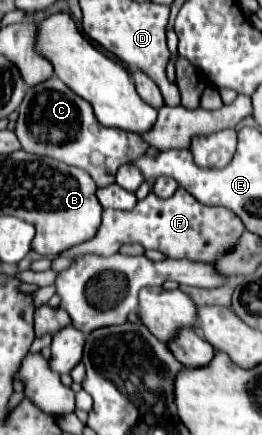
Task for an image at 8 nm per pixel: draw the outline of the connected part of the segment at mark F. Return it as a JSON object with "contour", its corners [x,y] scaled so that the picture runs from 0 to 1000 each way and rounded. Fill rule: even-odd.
{"contour":[[[683,432],[653,455],[599,455],[592,446],[569,446],[553,460],[531,460],[523,474],[508,483],[401,483],[393,487],[393,515],[370,533],[363,547],[302,561],[302,566],[279,566],[263,579],[248,579],[240,589],[256,584],[332,584],[332,579],[363,579],[363,584],[431,584],[447,579],[469,561],[492,561],[492,556],[523,556],[538,561],[553,575],[607,575],[622,584],[637,584],[637,593],[714,593],[714,598],[737,598],[737,602],[813,602],[828,598],[844,584],[859,584],[859,575],[874,575],[905,547],[920,543],[920,529],[935,529],[920,501],[866,483],[866,478],[813,478],[813,474],[782,474],[767,464],[752,464],[721,441]]]}

